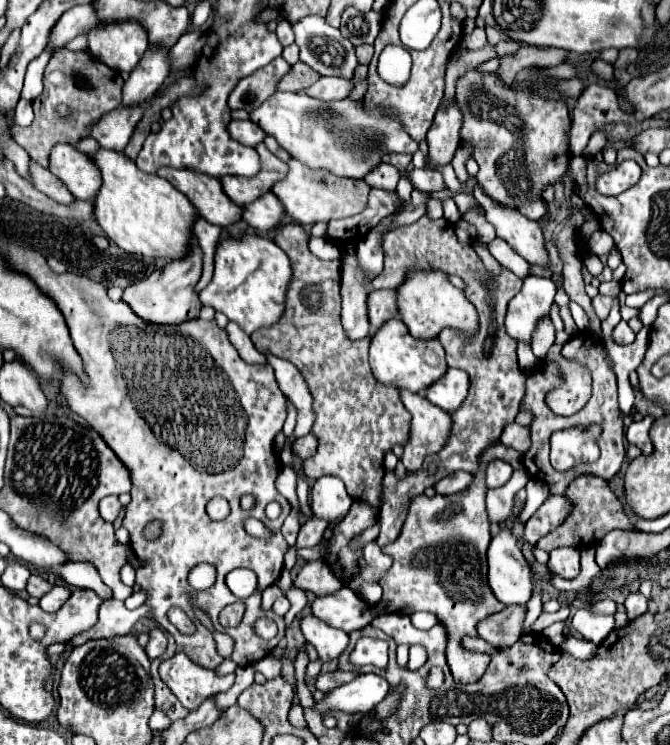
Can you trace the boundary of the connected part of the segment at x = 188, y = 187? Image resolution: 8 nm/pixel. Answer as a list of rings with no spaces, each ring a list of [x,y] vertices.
[[[160,169],[158,175],[184,193],[208,223],[228,227],[242,219],[242,207],[228,199],[214,177],[200,177],[198,173],[188,173],[188,169]]]

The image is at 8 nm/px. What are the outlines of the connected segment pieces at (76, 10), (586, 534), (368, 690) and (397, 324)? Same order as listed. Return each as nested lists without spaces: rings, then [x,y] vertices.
[[[90,3],[86,5],[78,5],[68,9],[52,27],[50,37],[48,37],[48,45],[46,49],[54,55],[56,51],[60,51],[68,41],[72,41],[74,37],[88,33],[88,29],[96,27],[98,19],[96,19],[96,11],[92,9]]]
[[[578,477],[576,481],[572,481],[572,485],[566,491],[566,497],[574,501],[574,511],[570,513],[568,521],[564,521],[564,525],[560,525],[560,529],[548,533],[548,537],[542,537],[536,547],[544,549],[544,551],[552,551],[558,547],[576,547],[576,549],[584,549],[590,545],[600,543],[600,539],[614,531],[614,529],[630,529],[630,519],[626,517],[622,503],[618,501],[618,497],[612,493],[612,489],[608,487],[608,483],[600,477]]]
[[[374,673],[360,675],[354,681],[328,691],[326,701],[316,703],[316,711],[324,713],[328,709],[338,709],[348,715],[370,713],[390,691],[390,683]]]
[[[400,319],[386,321],[372,335],[370,367],[378,383],[390,385],[396,389],[408,389],[412,393],[426,391],[448,369],[446,359],[444,359],[444,347],[440,345],[440,341],[430,341],[428,345],[420,345],[420,341],[412,341],[412,335],[408,333],[406,325]]]

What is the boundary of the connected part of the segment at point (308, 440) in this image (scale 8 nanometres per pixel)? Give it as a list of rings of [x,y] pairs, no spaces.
[[[308,433],[306,437],[300,437],[294,441],[294,455],[298,455],[300,459],[308,459],[316,453],[316,447],[318,447],[316,437],[312,433]]]

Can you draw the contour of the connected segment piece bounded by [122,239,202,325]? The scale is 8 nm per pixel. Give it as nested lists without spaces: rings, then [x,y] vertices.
[[[196,239],[190,245],[190,255],[180,261],[168,261],[162,269],[156,269],[150,277],[144,281],[132,283],[124,289],[122,301],[130,305],[130,309],[152,325],[180,325],[190,319],[198,319],[198,313],[202,309],[198,293],[194,291],[198,279],[202,275],[202,257],[200,247],[196,245]]]

